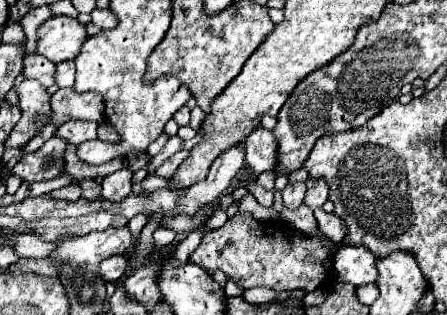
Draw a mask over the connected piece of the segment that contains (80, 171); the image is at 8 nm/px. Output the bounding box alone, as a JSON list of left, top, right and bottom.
[66,145,128,179]

